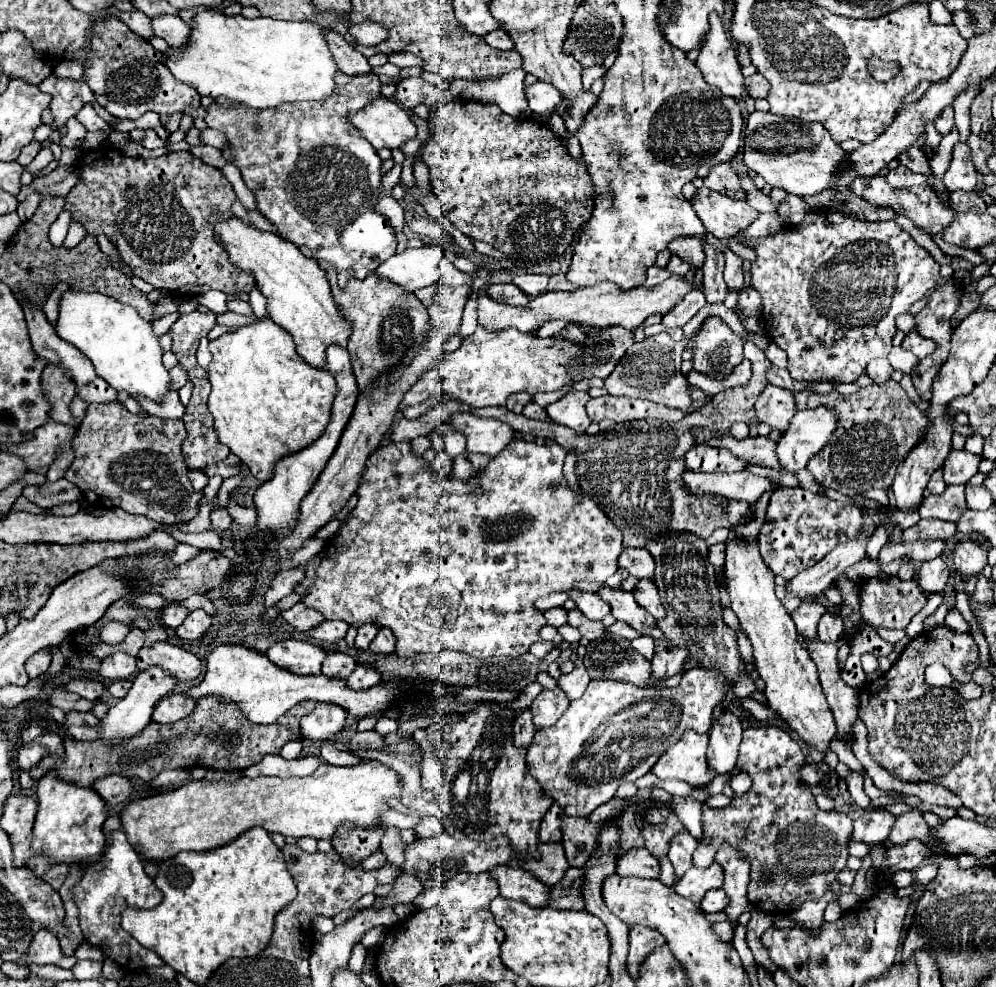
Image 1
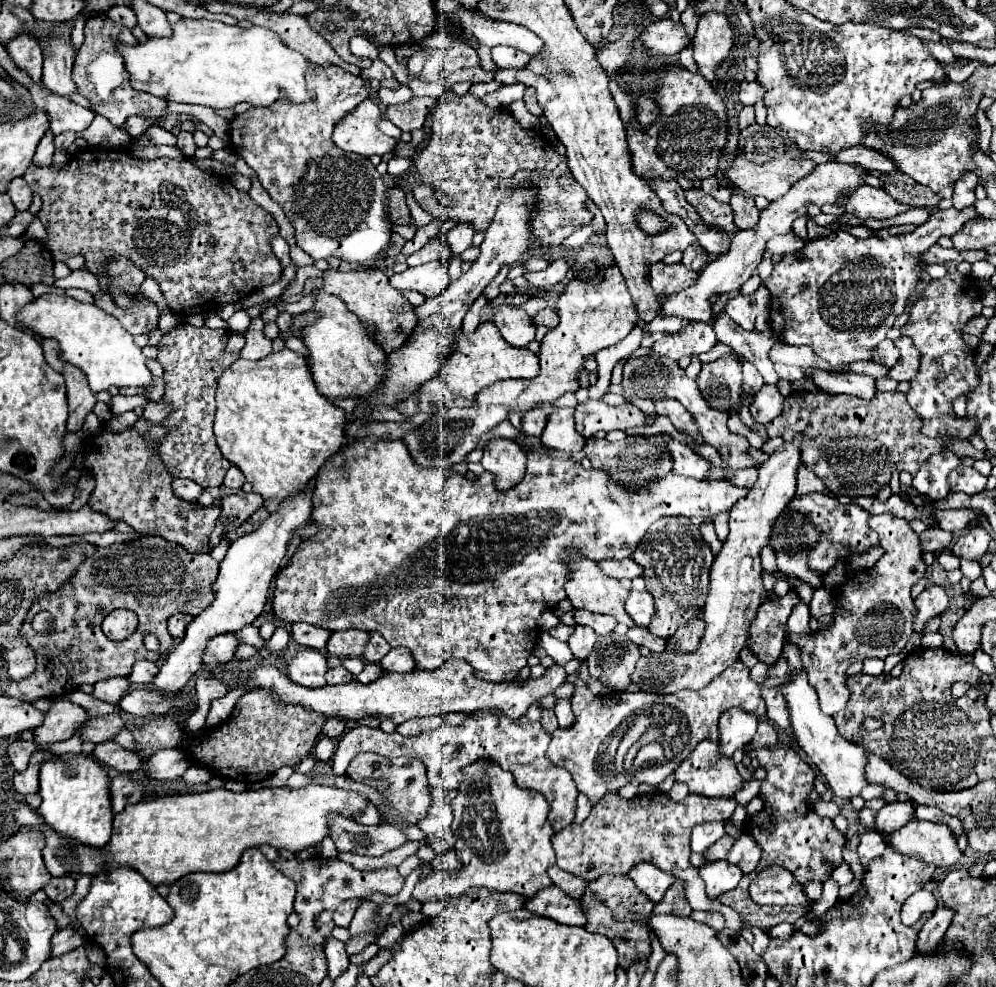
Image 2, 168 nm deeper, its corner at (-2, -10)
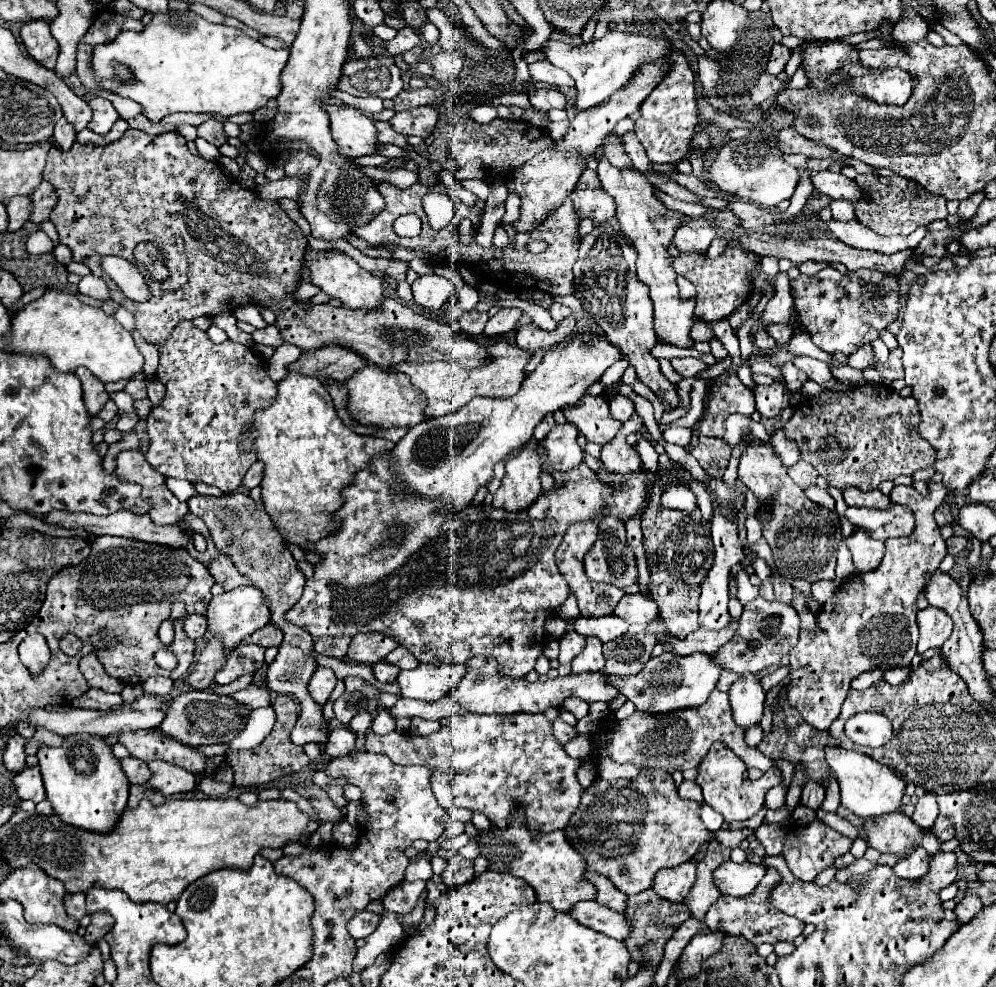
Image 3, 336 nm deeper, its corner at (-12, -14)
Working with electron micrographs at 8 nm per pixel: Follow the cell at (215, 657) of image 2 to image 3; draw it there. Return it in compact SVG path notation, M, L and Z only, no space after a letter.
M239 644L227 658L225 666L215 674L217 684L229 684L235 678L261 670L265 662L265 648L257 644Z

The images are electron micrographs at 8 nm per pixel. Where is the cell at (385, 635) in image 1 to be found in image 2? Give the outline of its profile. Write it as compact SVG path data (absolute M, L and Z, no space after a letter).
M393 648L379 664L389 674L407 674L415 670L415 660L407 648Z

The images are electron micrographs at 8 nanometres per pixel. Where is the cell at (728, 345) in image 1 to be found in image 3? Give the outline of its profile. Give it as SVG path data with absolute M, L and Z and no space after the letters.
M735 372L715 378L709 390L713 390L713 398L709 398L705 414L699 420L699 430L705 436L721 438L725 432L723 422L733 412L739 412L745 416L751 416L755 412L753 390L741 384Z

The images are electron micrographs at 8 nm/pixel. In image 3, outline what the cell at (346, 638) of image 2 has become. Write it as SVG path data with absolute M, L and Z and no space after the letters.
M369 632L369 634L355 634L351 638L349 650L347 650L347 660L349 662L359 662L359 664L377 664L381 662L397 642L381 632Z

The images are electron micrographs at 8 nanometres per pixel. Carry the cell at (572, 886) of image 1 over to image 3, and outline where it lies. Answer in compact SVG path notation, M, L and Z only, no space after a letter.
M643 890L641 894L627 896L627 908L625 908L625 918L629 918L629 938L625 938L625 946L631 954L631 960L637 962L641 968L649 966L659 966L663 960L663 948L665 942L671 938L673 930L681 926L689 918L689 910L683 904L673 904L667 902L665 898L659 898L653 890Z

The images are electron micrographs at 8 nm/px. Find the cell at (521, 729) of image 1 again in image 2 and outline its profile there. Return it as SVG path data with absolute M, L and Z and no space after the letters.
M475 710L471 712L459 726L449 726L443 724L437 730L421 732L417 736L405 738L399 732L385 734L383 730L373 730L367 726L355 726L350 732L343 735L336 750L336 762L333 764L333 774L331 776L311 776L311 774L291 774L287 780L289 788L301 788L311 782L315 784L327 784L331 778L341 776L346 773L351 758L357 752L371 750L375 754L387 756L387 758L397 758L397 756L413 756L425 762L427 766L427 780L429 786L439 788L439 790L457 790L459 784L465 780L465 774L461 772L465 766L473 762L493 762L501 766L503 770L511 772L515 778L515 784L519 788L527 790L537 790L541 792L551 810L549 810L549 824L553 830L563 830L567 828L573 818L575 818L575 806L577 806L577 786L571 780L571 774L559 766L555 766L547 758L547 746L551 742L551 736L543 730L539 722L531 722L529 718L517 718L511 720L503 712L491 712L491 710Z

